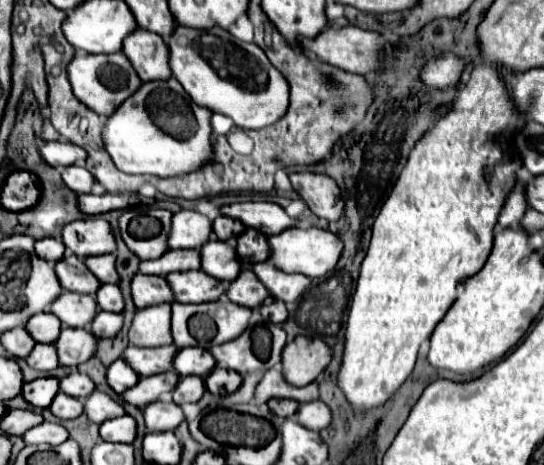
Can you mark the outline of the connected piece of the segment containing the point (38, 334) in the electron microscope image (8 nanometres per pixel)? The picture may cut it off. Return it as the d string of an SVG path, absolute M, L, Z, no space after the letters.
M35 314L25 322L25 330L33 336L35 342L53 342L59 336L61 322L57 316L51 314Z

